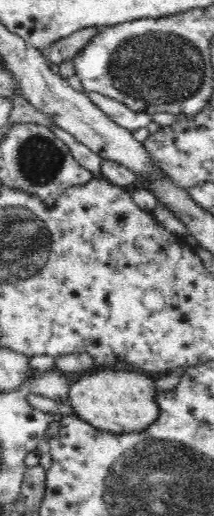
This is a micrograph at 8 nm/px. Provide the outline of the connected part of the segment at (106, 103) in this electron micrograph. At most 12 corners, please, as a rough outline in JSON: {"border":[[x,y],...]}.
{"border":[[96,91],[86,94],[109,119],[130,132],[153,115],[133,111]]}

